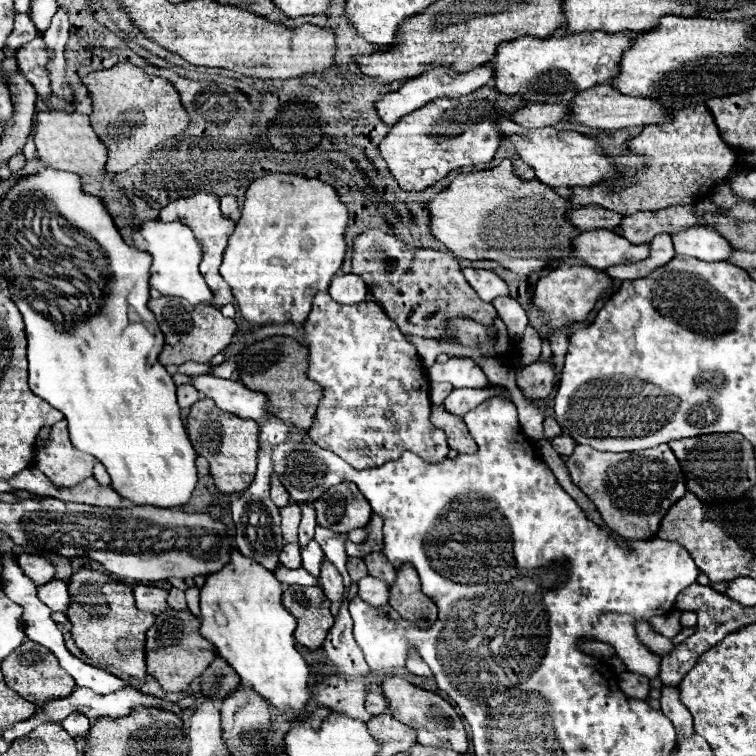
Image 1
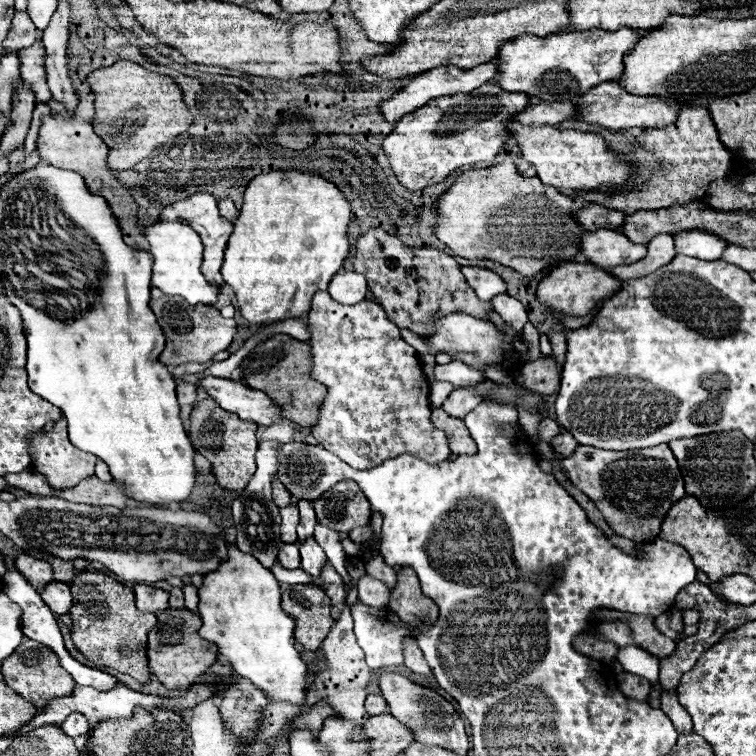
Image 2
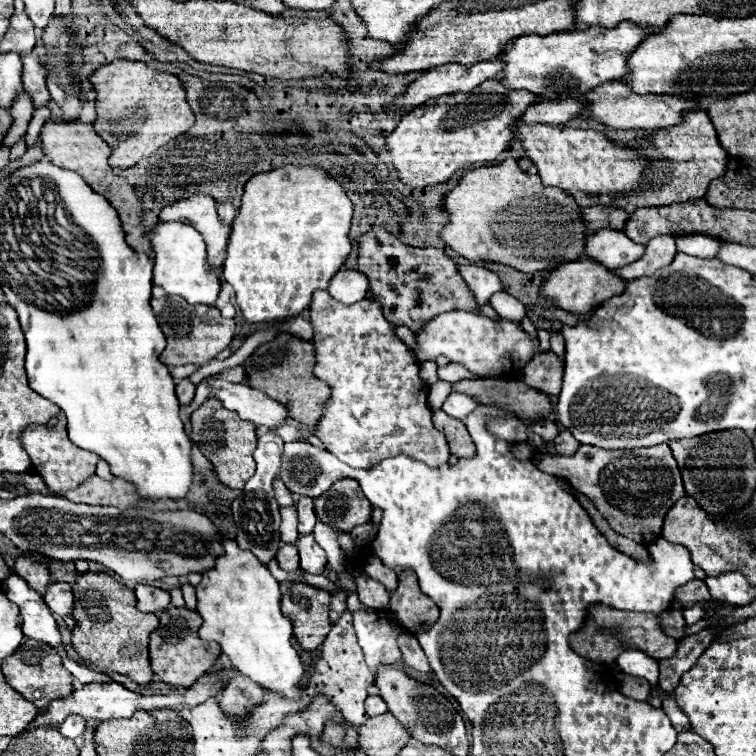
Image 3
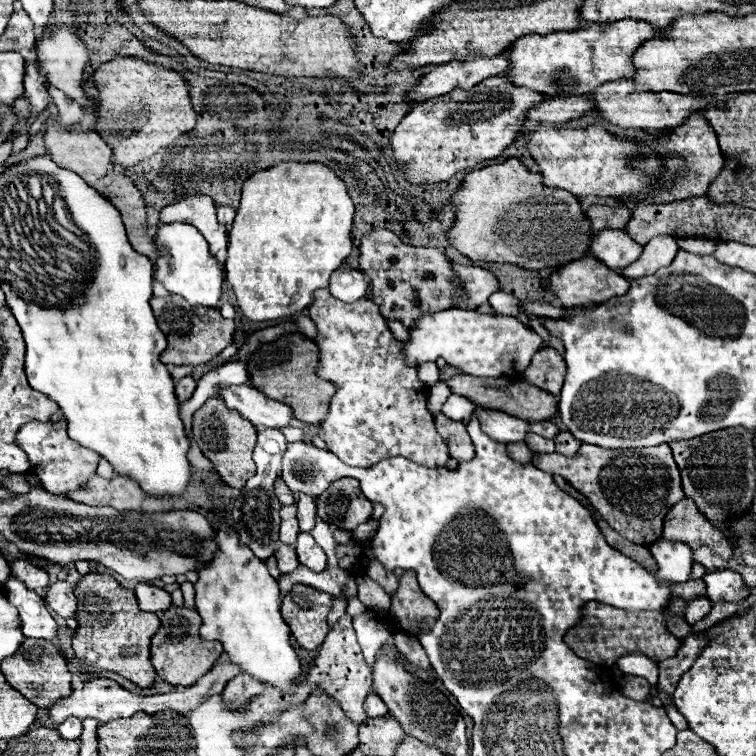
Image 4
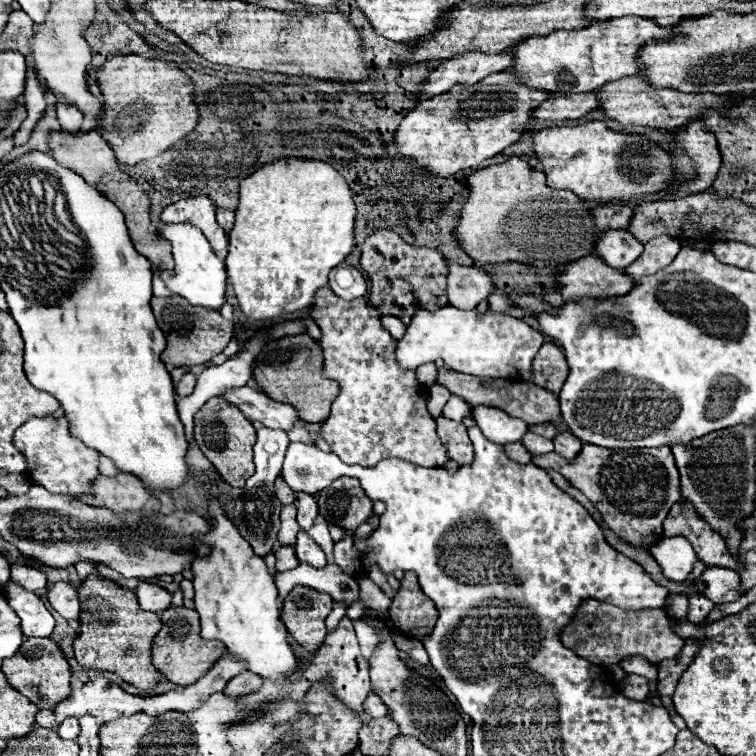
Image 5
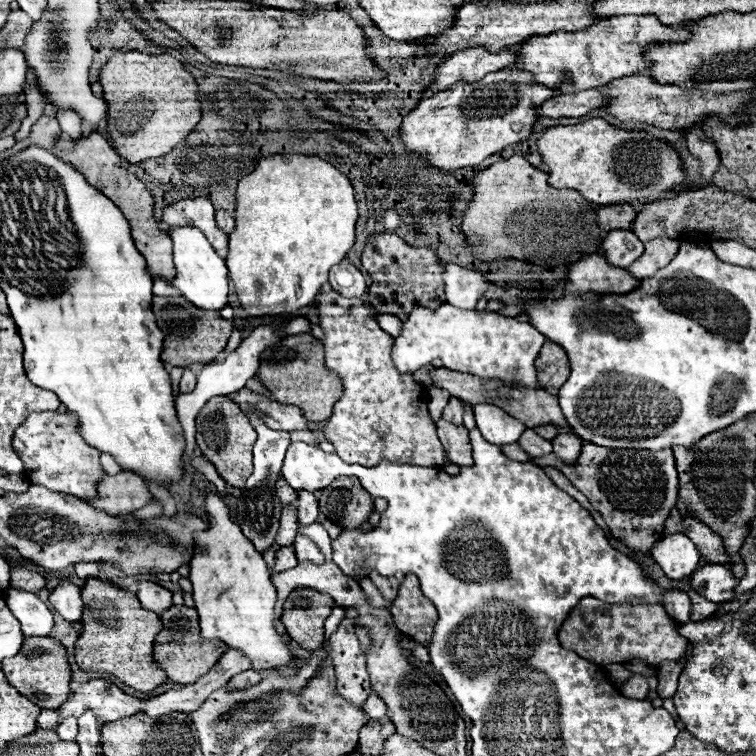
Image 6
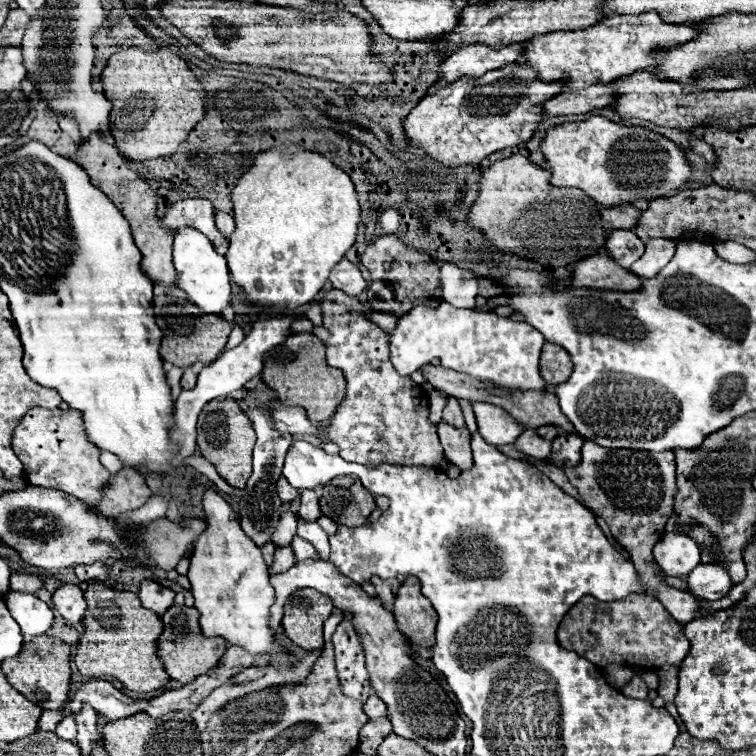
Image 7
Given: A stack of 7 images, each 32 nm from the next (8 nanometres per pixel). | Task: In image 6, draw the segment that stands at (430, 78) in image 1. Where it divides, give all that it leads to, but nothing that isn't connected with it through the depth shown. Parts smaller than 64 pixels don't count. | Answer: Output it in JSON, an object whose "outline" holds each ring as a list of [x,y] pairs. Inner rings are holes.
{"outline":[[[518,44],[508,46],[500,52],[490,52],[486,48],[466,48],[462,52],[456,52],[454,56],[446,58],[434,76],[434,84],[430,84],[432,92],[440,92],[450,88],[452,84],[466,80],[476,82],[488,72],[502,70],[518,60]]]}

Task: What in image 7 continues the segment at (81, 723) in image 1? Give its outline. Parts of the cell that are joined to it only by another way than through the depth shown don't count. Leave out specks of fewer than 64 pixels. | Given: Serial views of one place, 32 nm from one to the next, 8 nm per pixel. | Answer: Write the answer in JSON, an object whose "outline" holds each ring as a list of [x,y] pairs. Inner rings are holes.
{"outline":[[[66,716],[58,728],[56,728],[56,736],[62,740],[74,740],[76,738],[76,722],[72,716]]]}

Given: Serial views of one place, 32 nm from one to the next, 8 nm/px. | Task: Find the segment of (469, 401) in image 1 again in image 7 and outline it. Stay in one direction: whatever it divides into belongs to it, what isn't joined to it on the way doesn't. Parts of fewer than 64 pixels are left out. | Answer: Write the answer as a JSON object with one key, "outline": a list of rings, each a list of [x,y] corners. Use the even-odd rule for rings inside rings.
{"outline":[[[454,398],[448,400],[448,404],[446,404],[446,408],[444,408],[442,420],[444,420],[446,424],[454,426],[454,428],[466,428],[466,422],[464,422],[464,418],[462,418],[462,410],[460,410],[460,406],[458,406],[458,402],[456,402]]]}

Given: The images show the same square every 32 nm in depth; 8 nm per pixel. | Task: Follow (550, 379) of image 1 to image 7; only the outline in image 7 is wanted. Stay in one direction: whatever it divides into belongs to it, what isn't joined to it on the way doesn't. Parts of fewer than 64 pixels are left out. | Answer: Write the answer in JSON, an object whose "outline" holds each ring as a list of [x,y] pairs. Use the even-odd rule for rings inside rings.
{"outline":[[[546,342],[540,356],[540,374],[550,384],[560,384],[572,374],[572,360],[570,354],[558,346]]]}

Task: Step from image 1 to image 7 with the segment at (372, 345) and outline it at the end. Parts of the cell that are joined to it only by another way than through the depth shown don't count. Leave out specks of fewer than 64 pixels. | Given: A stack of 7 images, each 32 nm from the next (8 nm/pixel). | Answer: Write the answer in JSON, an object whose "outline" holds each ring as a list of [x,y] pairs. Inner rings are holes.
{"outline":[[[330,288],[322,296],[322,314],[324,326],[330,330],[330,340],[326,340],[326,358],[328,364],[340,368],[344,372],[348,392],[342,404],[338,406],[336,414],[330,418],[326,426],[328,440],[340,446],[340,456],[348,462],[356,462],[368,468],[378,468],[380,464],[394,464],[394,466],[436,466],[442,460],[444,452],[438,442],[436,426],[428,420],[428,394],[422,392],[418,384],[414,384],[408,376],[398,376],[394,366],[390,364],[390,350],[386,334],[364,316],[368,304],[362,304],[354,296],[346,296],[342,290]]]}

